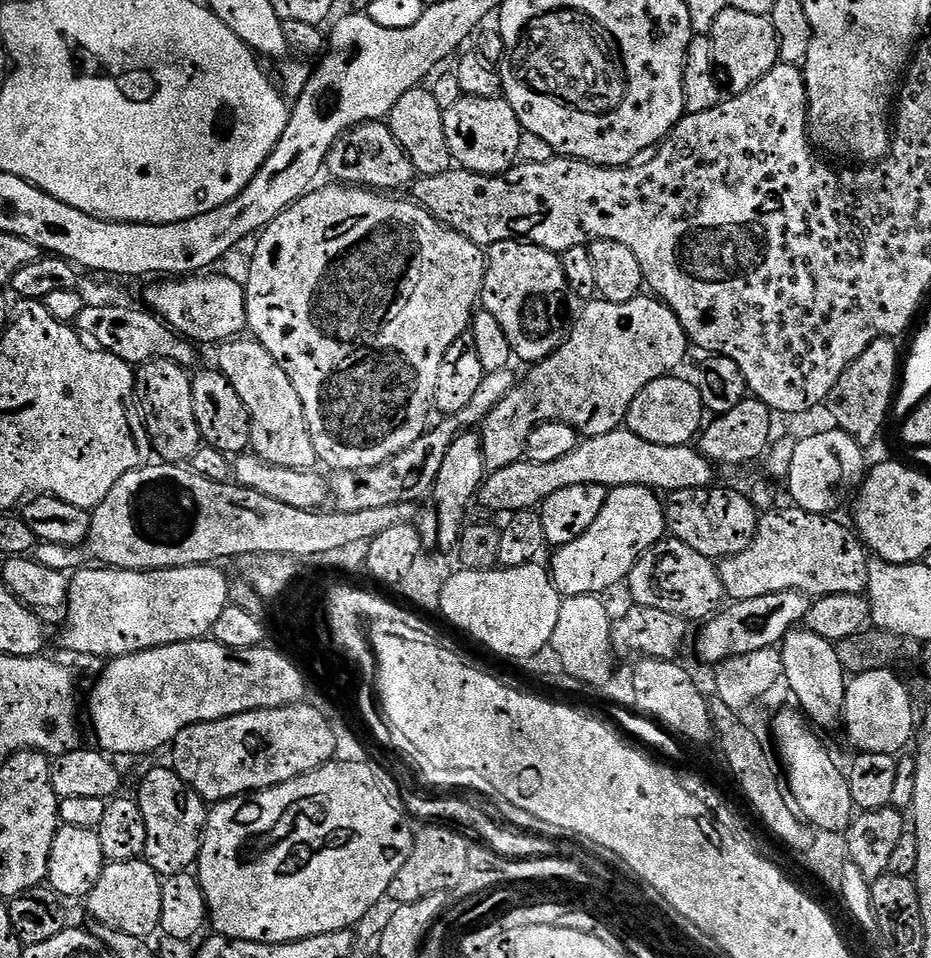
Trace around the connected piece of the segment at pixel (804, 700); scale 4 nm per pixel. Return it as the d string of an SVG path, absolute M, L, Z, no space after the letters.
M796 626L791 632L786 633L778 649L784 671L783 683L788 683L789 690L796 695L795 703L813 725L817 729L825 730L824 728L836 728L842 724L846 716L849 677L842 662L838 662L835 643L820 638L806 627Z

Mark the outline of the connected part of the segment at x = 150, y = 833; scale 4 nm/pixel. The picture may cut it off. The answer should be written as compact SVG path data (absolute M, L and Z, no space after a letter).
M168 766L150 769L140 784L140 793L135 793L134 799L140 805L142 818L146 818L146 850L143 859L147 860L148 865L162 878L189 871L200 858L200 841L204 838L204 825L208 823L210 811L206 801Z

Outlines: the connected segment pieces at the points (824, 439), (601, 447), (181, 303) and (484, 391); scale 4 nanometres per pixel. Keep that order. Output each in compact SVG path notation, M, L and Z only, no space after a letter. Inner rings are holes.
M839 430L816 432L813 436L797 439L794 458L786 479L791 503L797 508L819 516L835 513L835 508L859 489L866 476L865 449L850 434Z
M621 426L610 434L581 439L570 454L565 454L554 462L534 462L525 458L491 473L480 489L478 500L496 512L511 514L539 509L543 501L552 494L570 486L602 486L607 490L622 486L642 486L660 494L711 488L717 483L716 471L717 465L691 443L659 445L648 442L632 433L628 427Z
M189 274L183 278L164 278L149 283L152 285L145 290L143 303L180 335L201 345L216 346L239 337L248 327L248 315L244 284L228 276L208 275L212 274Z
M507 367L493 372L485 372L478 390L468 405L452 415L445 415L441 424L433 423L414 446L402 450L394 458L382 462L378 466L370 466L366 470L346 470L336 472L330 480L330 496L334 501L335 511L353 512L354 510L371 510L381 506L398 506L399 504L416 504L423 496L431 493L434 482L438 478L438 469L446 458L446 450L450 450L450 442L458 438L462 432L476 430L484 423L484 419L514 390L518 376ZM336 500L336 504L335 504Z

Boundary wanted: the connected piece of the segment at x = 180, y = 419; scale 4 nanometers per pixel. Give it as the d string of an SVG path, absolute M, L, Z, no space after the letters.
M152 360L136 372L136 399L148 430L152 451L163 463L183 465L199 451L202 441L194 418L192 376L173 360Z

